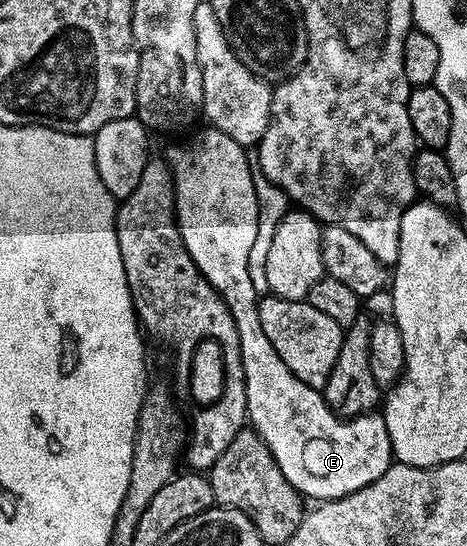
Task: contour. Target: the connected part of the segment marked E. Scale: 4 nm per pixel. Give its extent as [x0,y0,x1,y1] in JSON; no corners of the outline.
[166,127,394,503]

